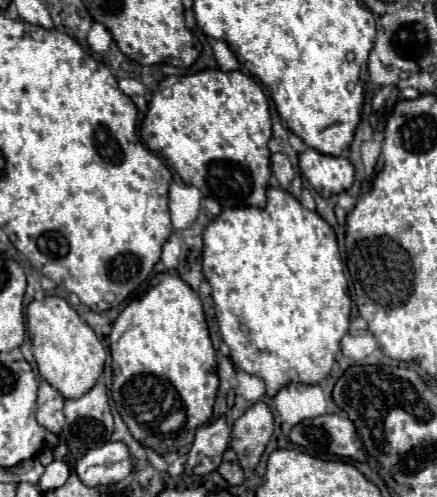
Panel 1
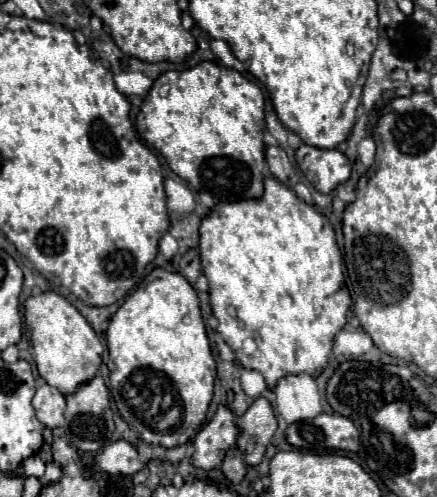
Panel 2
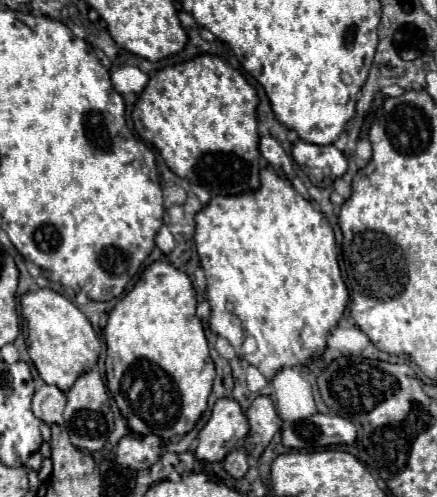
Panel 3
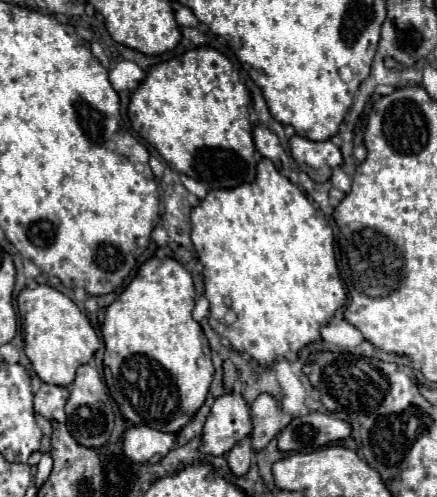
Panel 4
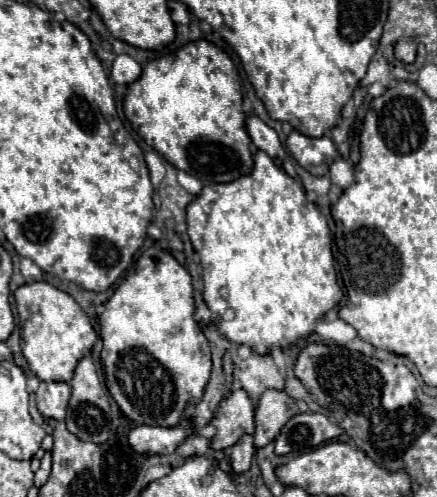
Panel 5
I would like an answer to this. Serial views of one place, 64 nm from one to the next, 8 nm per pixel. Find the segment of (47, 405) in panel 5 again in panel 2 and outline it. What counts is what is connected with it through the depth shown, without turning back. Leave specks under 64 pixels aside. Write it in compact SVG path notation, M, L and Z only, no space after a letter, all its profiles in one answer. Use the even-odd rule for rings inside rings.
M48 384L40 386L36 390L32 406L34 406L36 418L40 420L42 426L46 426L46 428L52 430L52 428L58 428L58 426L64 424L66 400L64 400L64 396L56 388L52 388Z

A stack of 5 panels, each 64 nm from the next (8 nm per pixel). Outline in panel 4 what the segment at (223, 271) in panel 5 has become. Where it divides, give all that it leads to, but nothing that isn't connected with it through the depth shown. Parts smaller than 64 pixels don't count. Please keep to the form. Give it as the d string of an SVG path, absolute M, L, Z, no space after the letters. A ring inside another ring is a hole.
M268 158L260 160L258 176L252 184L208 192L192 210L192 242L204 266L204 288L210 300L208 322L212 330L228 338L236 352L248 354L264 368L286 358L288 352L300 352L310 342L318 342L320 328L346 302L334 258L334 234L326 216Z

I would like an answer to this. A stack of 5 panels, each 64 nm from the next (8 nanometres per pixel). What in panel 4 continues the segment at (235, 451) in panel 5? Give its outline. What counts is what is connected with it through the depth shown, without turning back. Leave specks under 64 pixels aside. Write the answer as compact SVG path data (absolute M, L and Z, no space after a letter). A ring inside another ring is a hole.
M250 438L240 440L240 442L226 454L228 466L230 466L232 474L236 474L236 476L244 476L244 474L248 472L248 468L250 468L250 458L252 458Z

